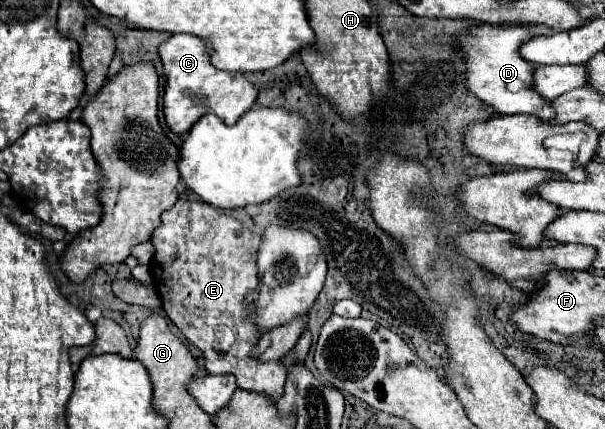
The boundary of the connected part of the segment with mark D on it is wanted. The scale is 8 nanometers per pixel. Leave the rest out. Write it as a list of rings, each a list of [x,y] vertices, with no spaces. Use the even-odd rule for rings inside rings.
[[[483,24],[465,40],[465,56],[469,56],[469,90],[481,100],[495,106],[501,114],[531,114],[543,122],[555,120],[555,110],[549,100],[533,88],[535,64],[527,62],[519,50],[535,34],[529,26],[491,26]]]

